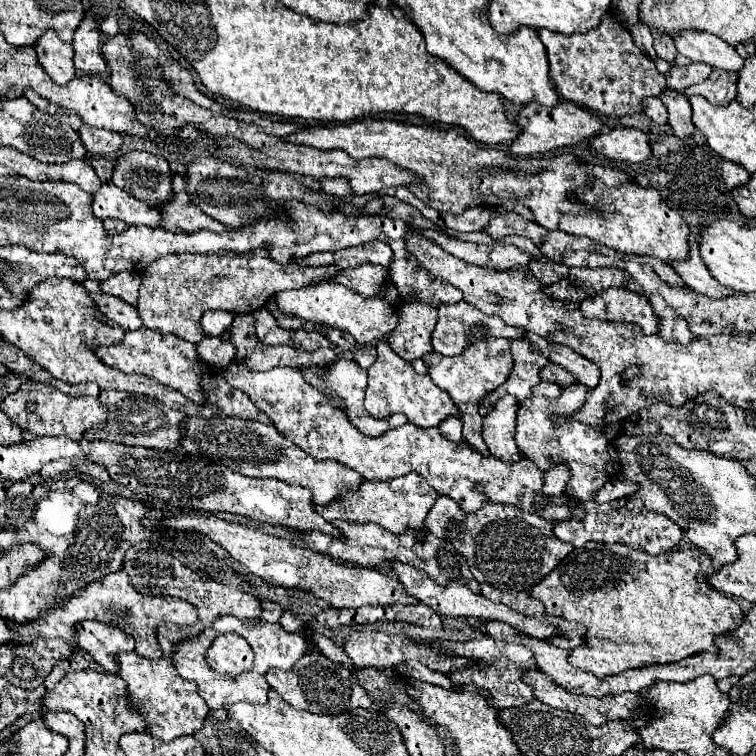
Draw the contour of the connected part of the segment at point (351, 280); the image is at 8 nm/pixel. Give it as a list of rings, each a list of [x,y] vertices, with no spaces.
[[[359,265],[359,267],[339,273],[333,281],[341,285],[345,283],[353,291],[369,297],[369,295],[379,293],[379,287],[385,281],[385,277],[387,277],[387,269],[381,265]]]

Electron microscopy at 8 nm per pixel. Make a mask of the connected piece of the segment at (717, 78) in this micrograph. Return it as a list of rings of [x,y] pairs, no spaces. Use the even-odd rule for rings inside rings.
[[[713,69],[711,75],[689,89],[685,89],[685,95],[703,95],[713,105],[727,105],[737,97],[737,73],[725,71],[725,69]]]

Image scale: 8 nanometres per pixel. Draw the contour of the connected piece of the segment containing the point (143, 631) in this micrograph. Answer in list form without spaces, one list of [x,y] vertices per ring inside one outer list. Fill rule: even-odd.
[[[117,571],[109,573],[99,581],[93,581],[89,587],[83,589],[81,595],[73,597],[63,609],[55,609],[53,613],[47,613],[45,617],[39,617],[33,623],[17,625],[19,635],[11,639],[11,643],[25,643],[25,641],[35,641],[39,637],[63,637],[71,647],[77,647],[73,639],[73,627],[79,621],[103,621],[111,623],[115,627],[121,627],[127,635],[135,639],[135,651],[141,657],[147,659],[159,659],[163,655],[159,641],[155,637],[157,625],[173,621],[173,623],[195,623],[199,619],[197,607],[193,607],[189,601],[181,601],[179,597],[163,597],[163,595],[143,595],[137,593],[137,589],[131,585],[127,571]]]

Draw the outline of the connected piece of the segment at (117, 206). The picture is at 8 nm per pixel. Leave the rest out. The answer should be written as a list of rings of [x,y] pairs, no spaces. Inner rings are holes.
[[[89,157],[87,161],[93,165],[101,179],[101,189],[93,195],[93,215],[97,215],[99,219],[119,219],[127,225],[161,225],[163,215],[159,213],[159,209],[137,201],[135,197],[113,185],[113,161],[103,157]]]

